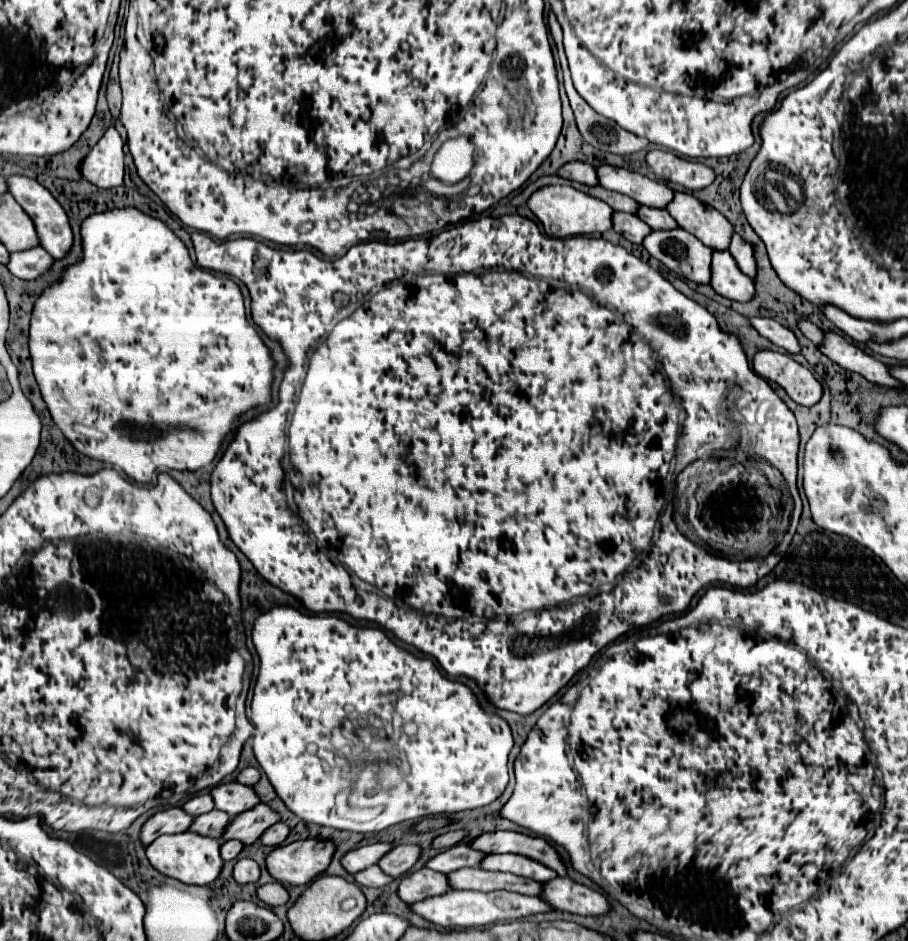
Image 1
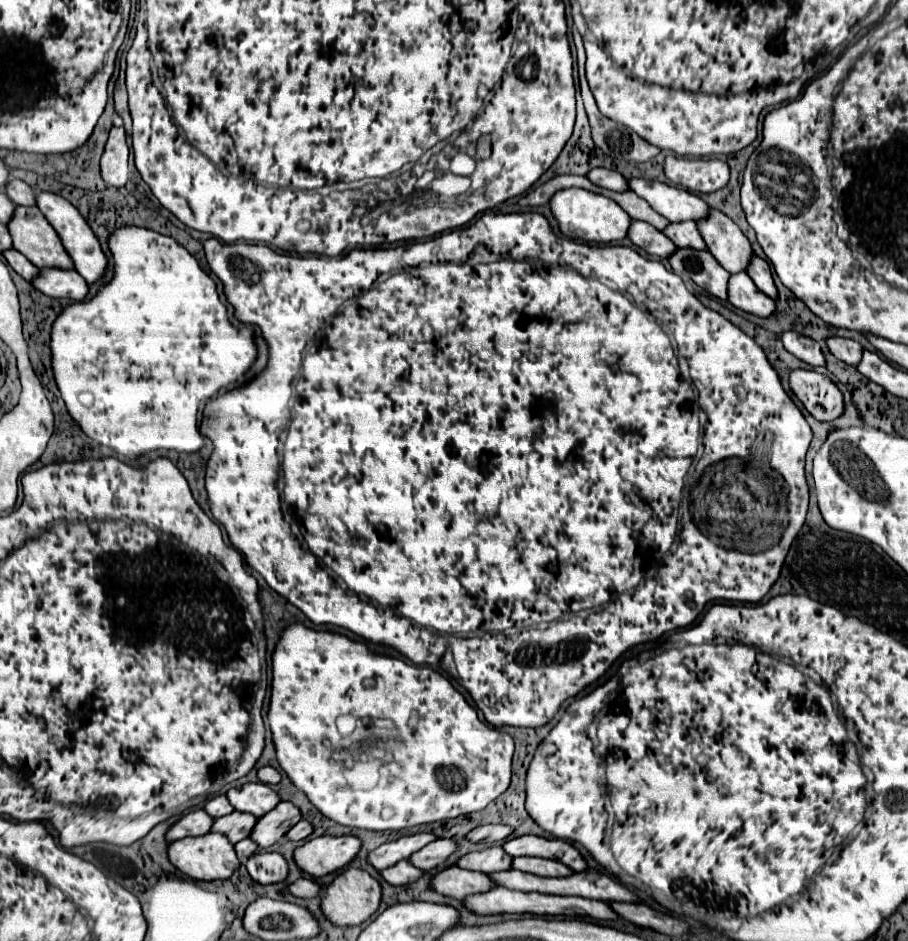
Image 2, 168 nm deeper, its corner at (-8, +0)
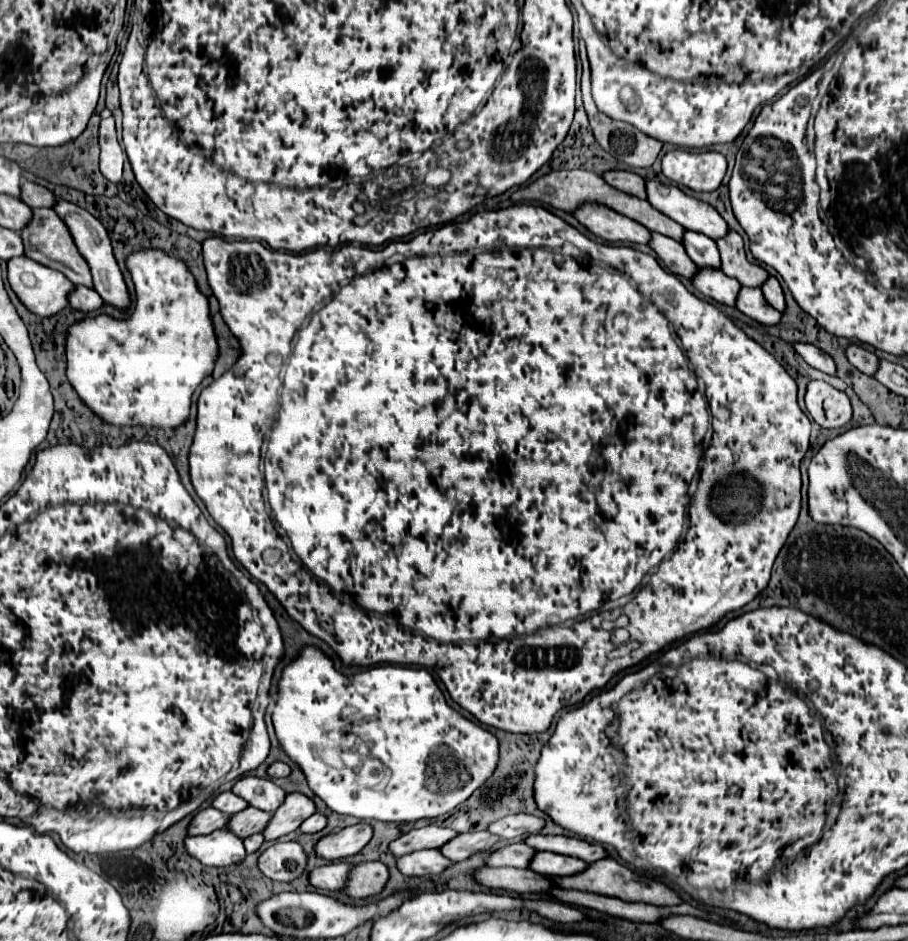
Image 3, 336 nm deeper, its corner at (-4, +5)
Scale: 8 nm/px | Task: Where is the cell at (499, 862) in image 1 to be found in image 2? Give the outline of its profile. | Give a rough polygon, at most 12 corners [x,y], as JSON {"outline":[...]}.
{"outline":[[515,858],[513,868],[537,876],[571,876],[565,864],[547,858]]}

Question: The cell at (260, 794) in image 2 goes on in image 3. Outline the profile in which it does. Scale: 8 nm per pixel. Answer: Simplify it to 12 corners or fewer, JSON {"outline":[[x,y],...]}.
{"outline":[[237,779],[231,791],[251,807],[273,813],[285,791],[271,779]]}

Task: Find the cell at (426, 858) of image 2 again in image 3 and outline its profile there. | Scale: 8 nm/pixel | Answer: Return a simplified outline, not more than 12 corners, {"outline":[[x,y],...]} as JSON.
{"outline":[[487,831],[457,835],[439,847],[449,861],[491,849],[499,839]]}

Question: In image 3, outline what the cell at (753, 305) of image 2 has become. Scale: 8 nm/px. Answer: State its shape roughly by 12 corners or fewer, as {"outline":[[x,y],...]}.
{"outline":[[741,287],[735,307],[763,325],[781,313],[759,287]]}

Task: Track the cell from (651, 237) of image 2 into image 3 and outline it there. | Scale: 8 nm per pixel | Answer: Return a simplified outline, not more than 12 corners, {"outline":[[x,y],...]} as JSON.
{"outline":[[651,233],[647,243],[665,267],[691,279],[697,265],[681,243]]}

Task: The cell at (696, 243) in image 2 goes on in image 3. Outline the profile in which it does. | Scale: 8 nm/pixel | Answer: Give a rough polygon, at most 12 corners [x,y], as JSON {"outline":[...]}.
{"outline":[[685,231],[681,245],[697,267],[719,267],[715,241]]}

